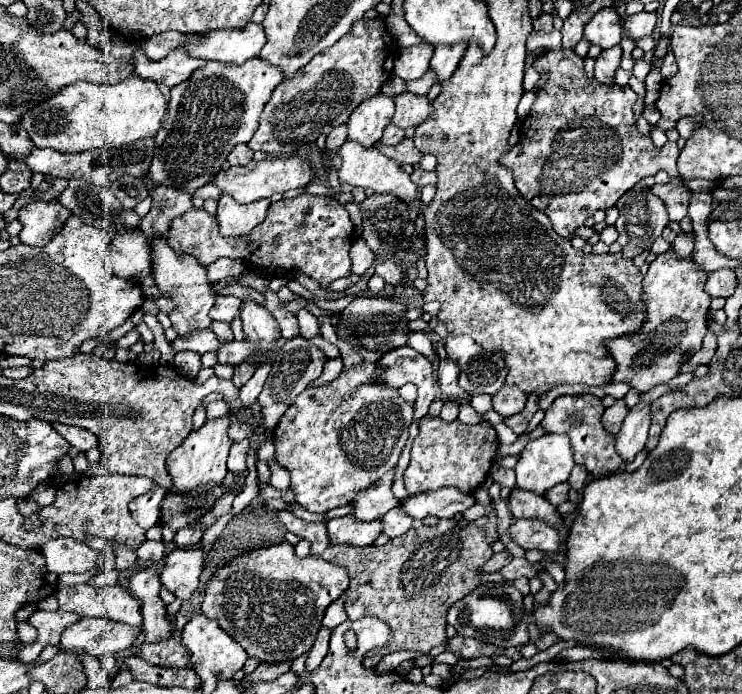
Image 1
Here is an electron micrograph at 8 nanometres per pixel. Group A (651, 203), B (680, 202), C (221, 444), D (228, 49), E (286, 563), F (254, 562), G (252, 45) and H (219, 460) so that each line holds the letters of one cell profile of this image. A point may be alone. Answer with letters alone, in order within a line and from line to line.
A
B
C H
D G
E F

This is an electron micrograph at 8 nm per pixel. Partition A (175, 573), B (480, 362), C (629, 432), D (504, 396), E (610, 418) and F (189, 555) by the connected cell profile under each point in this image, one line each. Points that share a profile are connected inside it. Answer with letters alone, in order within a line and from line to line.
A F
B
C
D
E

